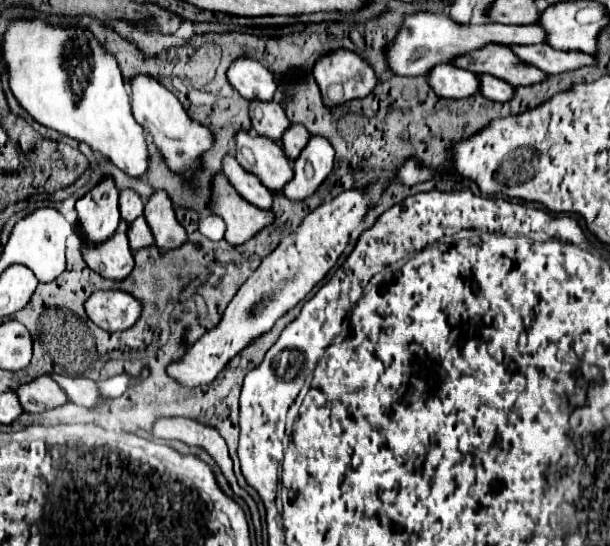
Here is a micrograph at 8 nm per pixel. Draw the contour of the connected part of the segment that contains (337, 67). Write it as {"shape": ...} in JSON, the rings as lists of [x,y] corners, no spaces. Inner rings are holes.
{"shape":[[[332,50],[330,54],[320,56],[312,74],[324,96],[330,84],[342,84],[344,102],[368,96],[378,82],[374,68],[352,50]]]}

